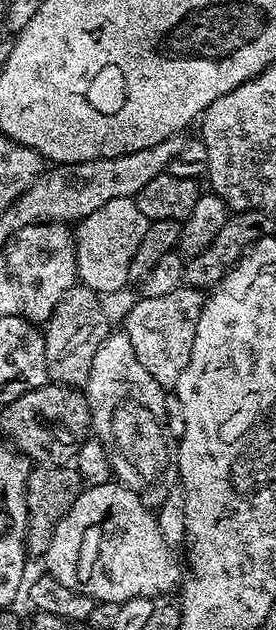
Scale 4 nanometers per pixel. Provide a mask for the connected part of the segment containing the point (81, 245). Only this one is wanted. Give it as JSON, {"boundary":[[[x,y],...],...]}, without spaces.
{"boundary":[[[130,197],[109,199],[109,203],[105,203],[105,207],[97,207],[97,211],[93,211],[93,215],[84,217],[82,221],[78,222],[73,233],[75,238],[75,271],[78,280],[98,295],[117,292],[131,277],[133,257],[137,255],[137,249],[141,247],[141,239],[145,239],[148,224],[147,217],[141,215],[137,203]]]}

